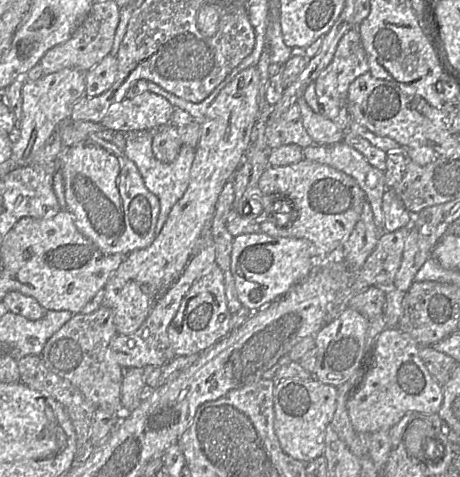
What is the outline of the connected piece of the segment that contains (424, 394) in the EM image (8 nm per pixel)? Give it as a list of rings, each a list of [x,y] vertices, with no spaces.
[[[385,328],[376,338],[375,364],[364,378],[359,389],[347,401],[350,422],[358,434],[372,434],[390,429],[407,413],[435,414],[443,402],[443,385],[429,373],[419,356],[419,346],[409,335],[398,328]]]

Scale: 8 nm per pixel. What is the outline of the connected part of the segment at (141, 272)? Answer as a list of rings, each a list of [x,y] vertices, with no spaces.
[[[251,66],[236,75],[214,99],[201,120],[201,135],[187,191],[171,209],[153,243],[127,254],[103,287],[102,306],[114,311],[117,334],[130,335],[143,324],[153,306],[178,280],[193,256],[203,229],[212,222],[223,187],[233,179],[247,150],[259,112],[259,84],[258,70]]]

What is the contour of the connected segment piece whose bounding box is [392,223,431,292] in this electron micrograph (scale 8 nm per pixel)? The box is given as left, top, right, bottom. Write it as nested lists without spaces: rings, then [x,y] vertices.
[[[411,223],[404,243],[401,264],[396,272],[392,287],[406,292],[414,282],[417,271],[430,255],[431,249],[419,237],[415,223]]]

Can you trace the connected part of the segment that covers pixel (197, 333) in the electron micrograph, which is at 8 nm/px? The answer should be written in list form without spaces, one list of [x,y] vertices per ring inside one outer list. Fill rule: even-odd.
[[[214,264],[191,286],[168,328],[168,337],[176,356],[200,355],[230,333],[232,314],[227,306],[225,277],[222,269]]]

